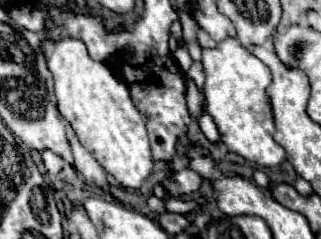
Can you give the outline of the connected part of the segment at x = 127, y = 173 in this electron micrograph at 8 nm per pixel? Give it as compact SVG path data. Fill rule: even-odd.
M76 38L54 42L48 68L56 84L58 110L70 122L82 146L118 180L118 184L138 190L146 176L152 174L154 160L146 136L146 118L136 110L130 90L118 78L118 72L104 62L92 60L84 42Z

